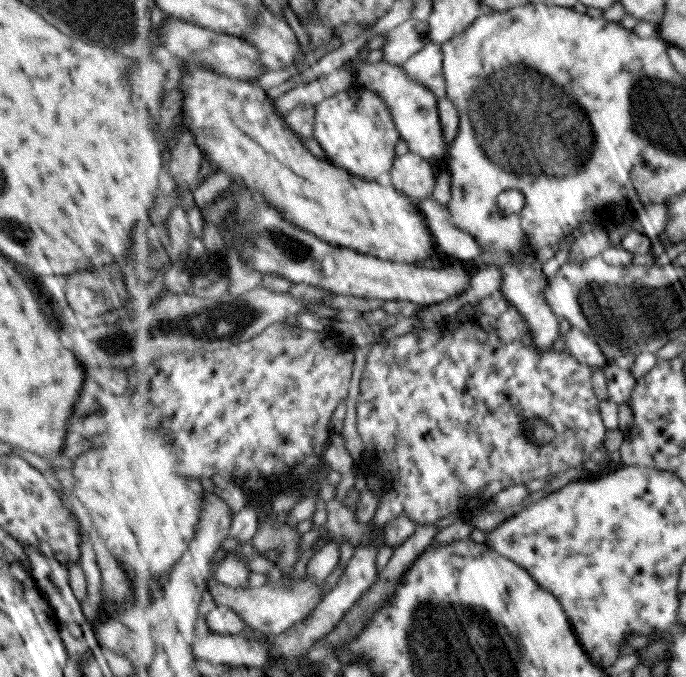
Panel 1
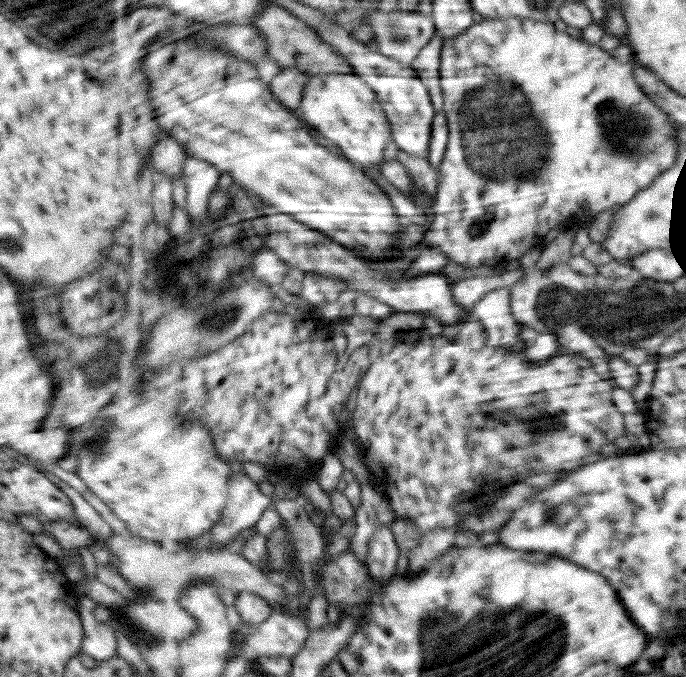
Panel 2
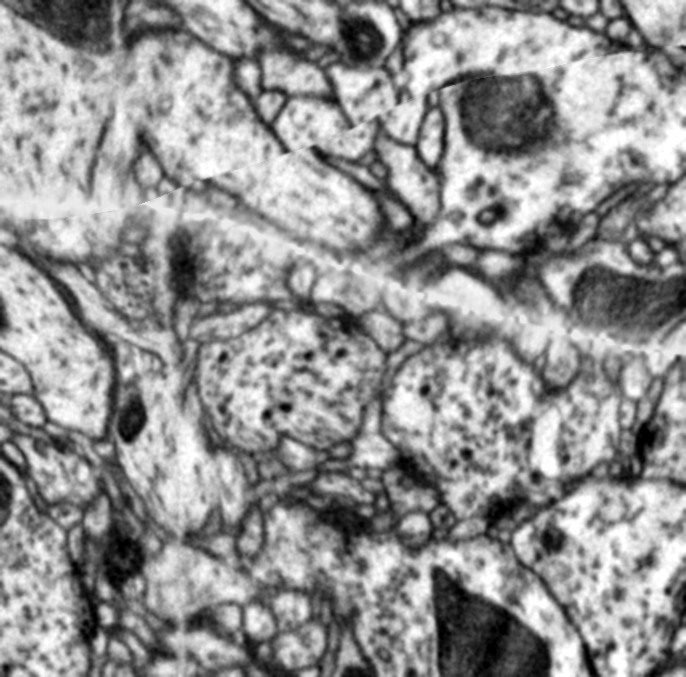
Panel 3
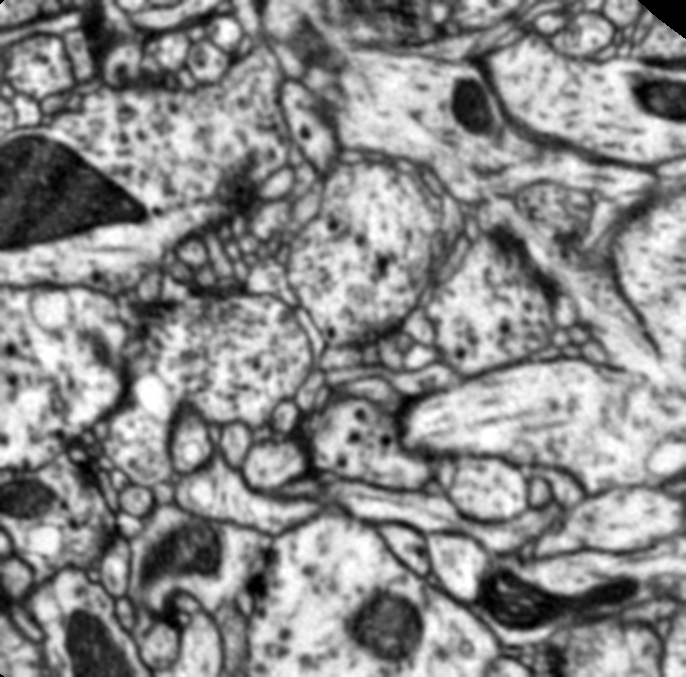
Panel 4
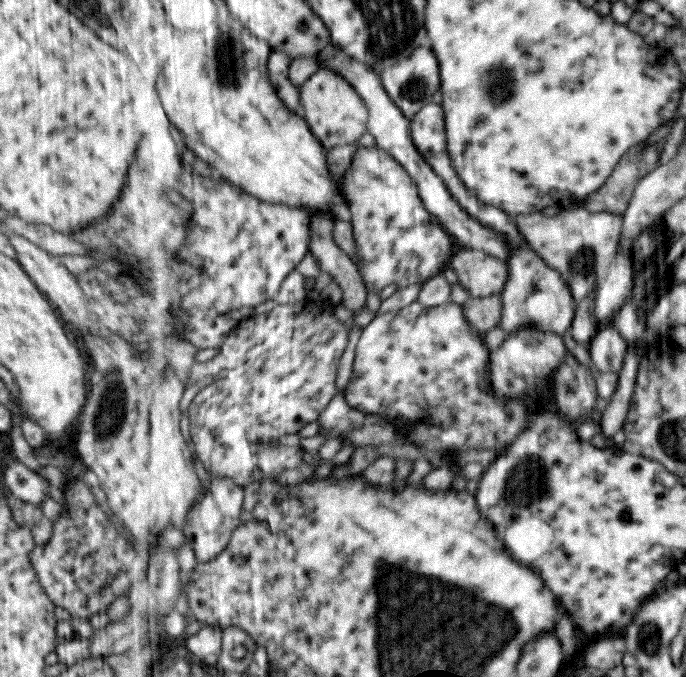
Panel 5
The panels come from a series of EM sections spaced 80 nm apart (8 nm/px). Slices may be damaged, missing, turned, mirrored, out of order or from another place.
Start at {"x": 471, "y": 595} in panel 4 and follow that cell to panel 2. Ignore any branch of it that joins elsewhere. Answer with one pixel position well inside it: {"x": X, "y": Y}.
{"x": 407, "y": 100}

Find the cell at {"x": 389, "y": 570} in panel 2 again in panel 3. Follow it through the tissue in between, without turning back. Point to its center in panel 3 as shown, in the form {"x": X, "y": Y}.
{"x": 418, "y": 529}

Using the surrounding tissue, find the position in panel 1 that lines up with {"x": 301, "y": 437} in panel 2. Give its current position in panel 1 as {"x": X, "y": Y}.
{"x": 280, "y": 443}

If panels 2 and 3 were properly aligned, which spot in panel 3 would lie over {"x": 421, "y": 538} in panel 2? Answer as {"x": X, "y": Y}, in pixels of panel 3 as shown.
{"x": 454, "y": 528}

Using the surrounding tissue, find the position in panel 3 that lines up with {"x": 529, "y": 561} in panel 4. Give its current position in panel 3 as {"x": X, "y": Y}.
{"x": 324, "y": 55}

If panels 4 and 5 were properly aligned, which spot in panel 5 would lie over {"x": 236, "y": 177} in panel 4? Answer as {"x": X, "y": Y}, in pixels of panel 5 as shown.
{"x": 277, "y": 514}

